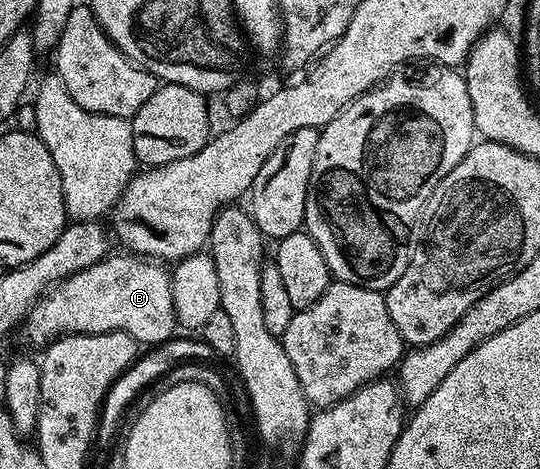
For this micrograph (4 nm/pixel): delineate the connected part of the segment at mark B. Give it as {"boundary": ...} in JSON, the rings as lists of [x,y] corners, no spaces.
{"boundary":[[[108,255],[93,267],[85,267],[85,271],[56,281],[27,312],[22,326],[24,339],[38,347],[46,347],[56,337],[69,333],[128,333],[143,347],[170,340],[177,330],[170,272],[154,260],[126,256]]]}

